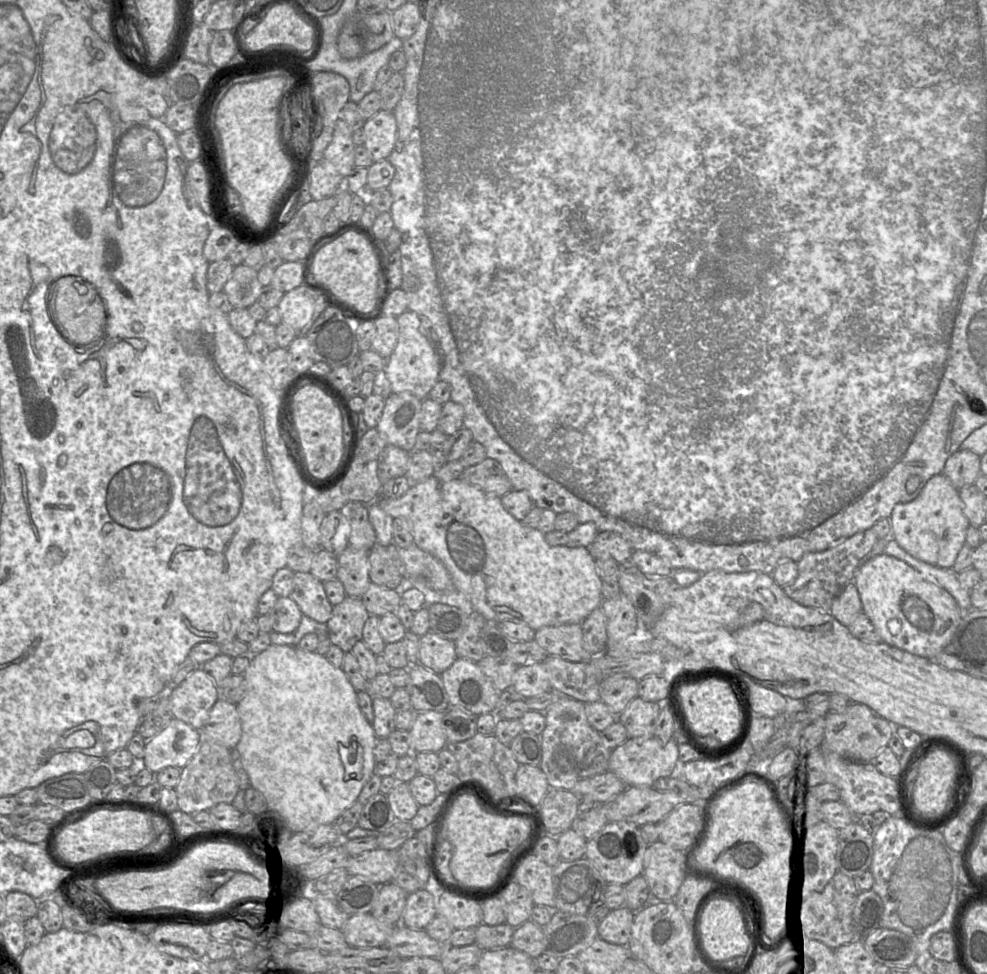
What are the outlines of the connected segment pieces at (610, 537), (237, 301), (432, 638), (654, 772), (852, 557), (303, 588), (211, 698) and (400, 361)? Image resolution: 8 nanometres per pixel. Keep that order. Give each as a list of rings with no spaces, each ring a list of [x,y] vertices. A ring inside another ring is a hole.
[[[599,531],[589,549],[595,560],[614,559],[619,564],[629,561],[634,551],[620,534],[611,531]]]
[[[240,264],[235,266],[233,272],[223,287],[234,308],[248,308],[258,301],[262,285],[258,280],[258,271]]]
[[[433,632],[419,638],[418,663],[441,675],[458,658],[455,641],[443,639]]]
[[[657,737],[628,738],[614,748],[609,760],[609,770],[615,773],[627,786],[653,786],[654,782],[672,774],[678,774],[679,745],[672,738],[662,742]]]
[[[870,528],[847,538],[825,551],[805,554],[797,562],[797,579],[794,583],[784,586],[784,592],[803,606],[830,612],[834,599],[848,583],[854,581],[858,569],[864,563],[864,558],[872,551],[877,541],[878,537],[875,531]]]
[[[294,572],[293,590],[289,596],[297,603],[303,615],[319,623],[327,623],[333,610],[323,583],[310,572]]]
[[[195,667],[179,685],[171,686],[166,695],[173,718],[197,730],[203,728],[210,710],[220,698],[218,687],[201,667]]]
[[[406,310],[396,319],[399,337],[392,354],[386,359],[384,372],[393,393],[409,392],[418,399],[424,400],[439,380],[438,357],[424,336],[420,320],[414,312]]]

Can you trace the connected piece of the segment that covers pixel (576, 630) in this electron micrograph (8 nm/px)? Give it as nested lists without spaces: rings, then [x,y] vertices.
[[[579,623],[543,627],[536,631],[535,640],[551,656],[559,656],[571,662],[593,658],[584,648],[582,624]]]

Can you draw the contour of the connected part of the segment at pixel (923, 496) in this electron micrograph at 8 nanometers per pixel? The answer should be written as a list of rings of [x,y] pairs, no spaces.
[[[942,473],[930,478],[914,500],[896,504],[890,520],[893,538],[905,551],[918,560],[942,568],[953,567],[971,526],[963,512],[959,490]]]

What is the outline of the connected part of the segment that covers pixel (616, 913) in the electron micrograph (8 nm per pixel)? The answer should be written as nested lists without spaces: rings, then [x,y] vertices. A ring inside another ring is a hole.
[[[625,905],[612,909],[598,923],[598,936],[607,942],[627,946],[630,940],[634,917],[635,912]]]

